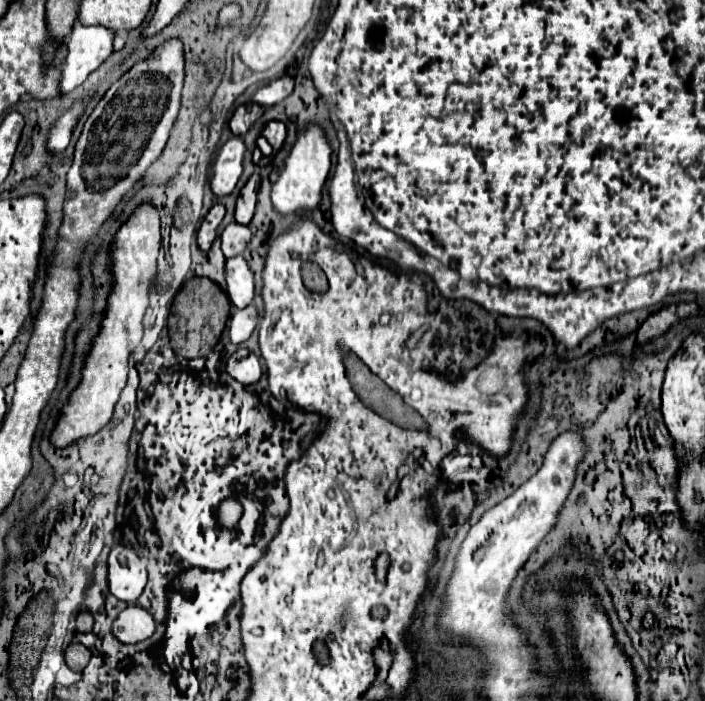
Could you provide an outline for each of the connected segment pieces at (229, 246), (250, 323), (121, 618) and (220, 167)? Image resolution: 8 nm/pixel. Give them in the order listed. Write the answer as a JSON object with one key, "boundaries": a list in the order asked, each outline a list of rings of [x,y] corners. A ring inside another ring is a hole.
{"boundaries":[[[[237,222],[227,224],[225,230],[223,230],[223,234],[221,234],[221,246],[223,246],[225,258],[243,254],[243,250],[249,244],[249,240],[251,240],[249,226],[243,226],[243,224],[237,224]]],[[[249,304],[243,310],[235,310],[229,320],[229,336],[233,344],[241,344],[249,340],[249,336],[257,330],[259,326],[259,314],[253,304]]],[[[139,604],[127,606],[113,622],[113,634],[123,644],[137,644],[153,636],[157,624],[153,616]]],[[[233,136],[223,144],[215,160],[213,178],[211,178],[211,190],[215,196],[227,196],[233,192],[237,180],[243,174],[243,154],[245,154],[243,138]]]]}

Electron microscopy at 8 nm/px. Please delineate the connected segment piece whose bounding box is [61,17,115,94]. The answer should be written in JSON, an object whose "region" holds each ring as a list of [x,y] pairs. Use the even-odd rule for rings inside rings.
{"region":[[[78,17],[67,38],[67,60],[61,66],[61,94],[69,94],[85,82],[85,78],[97,70],[113,52],[115,32],[103,26],[83,26]]]}

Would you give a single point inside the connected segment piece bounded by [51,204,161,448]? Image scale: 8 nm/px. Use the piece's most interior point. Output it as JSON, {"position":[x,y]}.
{"position":[136,246]}

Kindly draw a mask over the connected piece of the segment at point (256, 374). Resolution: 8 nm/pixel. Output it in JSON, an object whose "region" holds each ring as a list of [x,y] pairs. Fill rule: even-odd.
{"region":[[[239,348],[229,358],[227,372],[243,384],[255,384],[261,378],[261,364],[259,364],[259,358],[251,350]]]}

